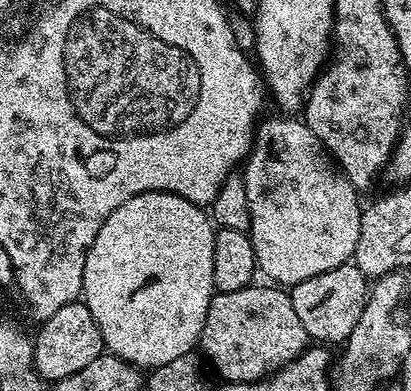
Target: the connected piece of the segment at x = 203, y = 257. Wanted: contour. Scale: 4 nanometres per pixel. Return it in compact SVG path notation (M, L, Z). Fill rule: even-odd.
M141 193L128 199L128 203L120 203L120 207L116 207L116 211L112 211L112 215L108 215L108 219L104 219L104 227L100 227L84 263L82 297L99 329L103 346L109 352L115 353L117 357L128 363L137 365L143 371L155 369L164 363L172 363L172 359L185 353L195 352L196 346L202 339L202 328L204 327L204 319L208 315L210 301L216 292L212 283L212 247L214 246L215 232L215 226L203 206L192 203L175 193Z

